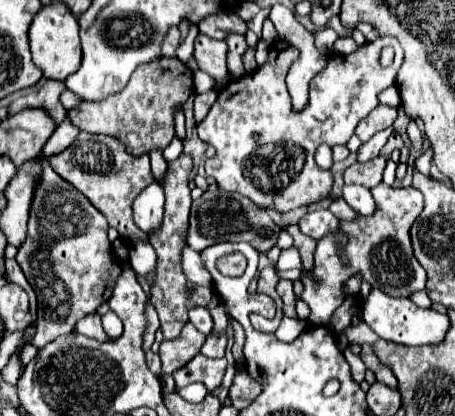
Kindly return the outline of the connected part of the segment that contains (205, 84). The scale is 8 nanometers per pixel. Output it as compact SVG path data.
M195 71L193 73L193 81L195 81L195 91L197 93L207 93L207 91L219 91L217 83L213 81L213 77L209 77L203 71Z

